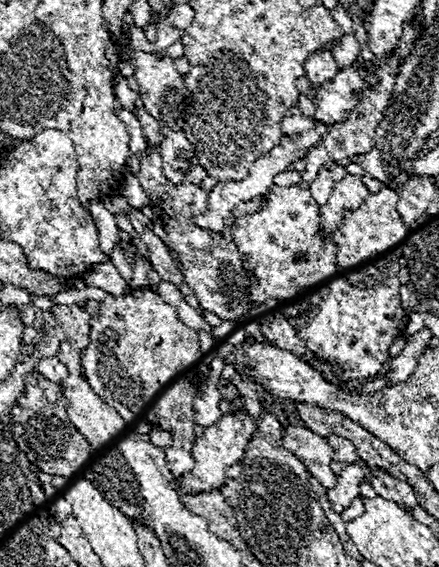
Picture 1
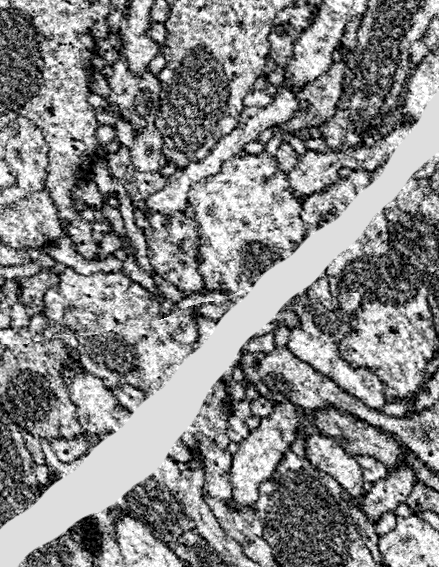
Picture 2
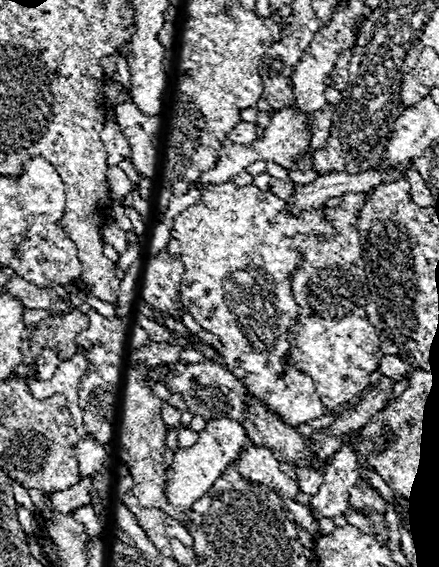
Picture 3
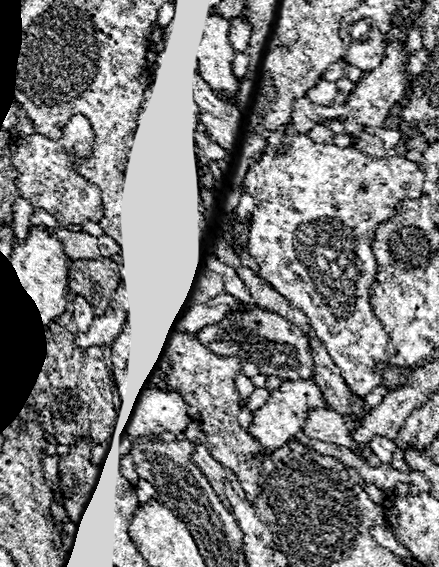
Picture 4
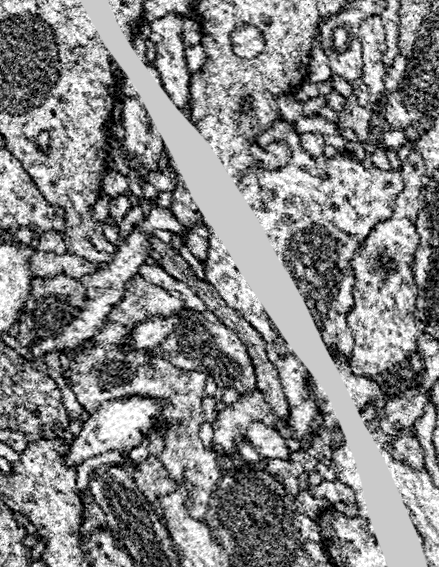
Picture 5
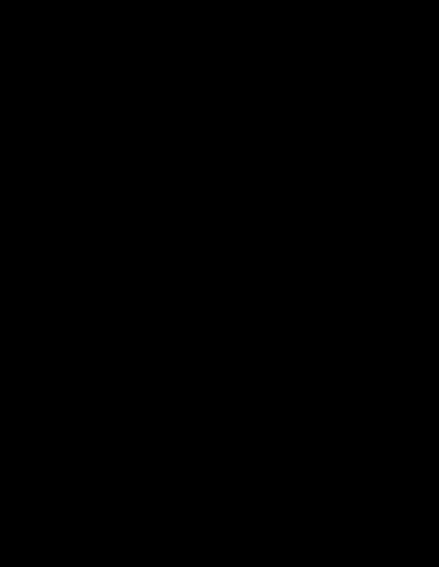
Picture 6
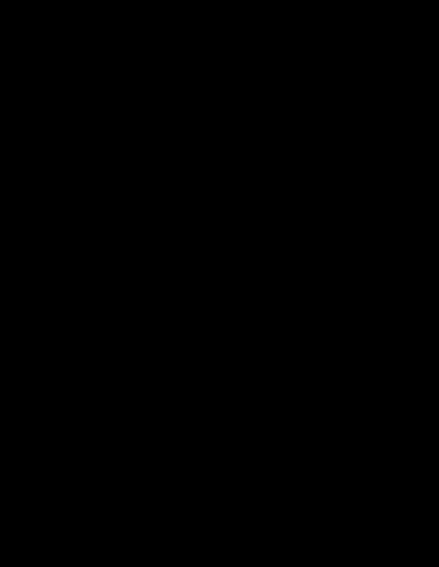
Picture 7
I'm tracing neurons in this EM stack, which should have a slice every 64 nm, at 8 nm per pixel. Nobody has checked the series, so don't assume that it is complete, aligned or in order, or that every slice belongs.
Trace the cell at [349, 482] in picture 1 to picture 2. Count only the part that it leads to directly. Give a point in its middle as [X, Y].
[387, 495]

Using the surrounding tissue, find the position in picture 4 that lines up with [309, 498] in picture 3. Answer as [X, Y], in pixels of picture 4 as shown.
[383, 463]

